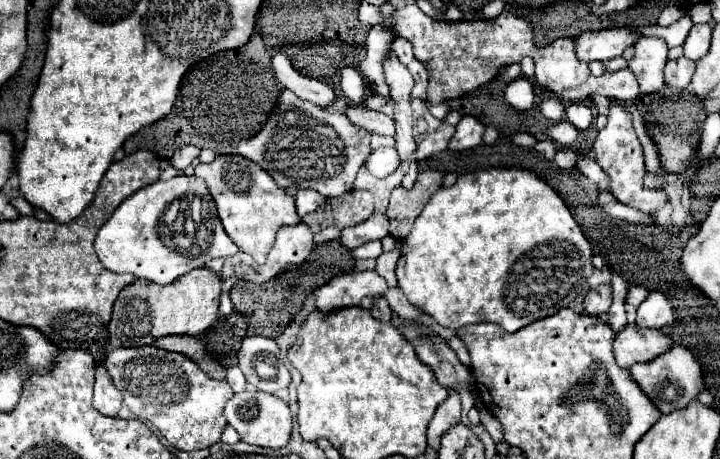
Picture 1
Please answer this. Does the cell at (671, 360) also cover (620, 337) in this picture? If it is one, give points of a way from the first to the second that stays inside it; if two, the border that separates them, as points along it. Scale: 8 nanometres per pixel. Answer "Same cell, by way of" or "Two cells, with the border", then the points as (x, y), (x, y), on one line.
Two cells, with the border (628, 369), (635, 364), (654, 360), (657, 356), (670, 350), (675, 344)

